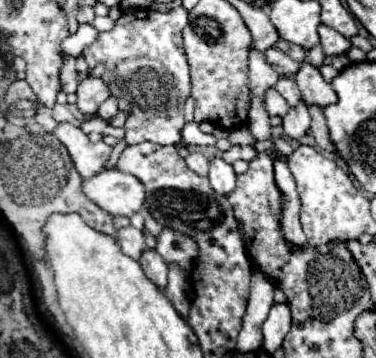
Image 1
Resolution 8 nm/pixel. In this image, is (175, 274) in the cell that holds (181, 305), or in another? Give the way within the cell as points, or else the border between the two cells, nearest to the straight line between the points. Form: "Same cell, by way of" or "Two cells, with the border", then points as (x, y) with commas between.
Same cell, by way of (176, 291)

